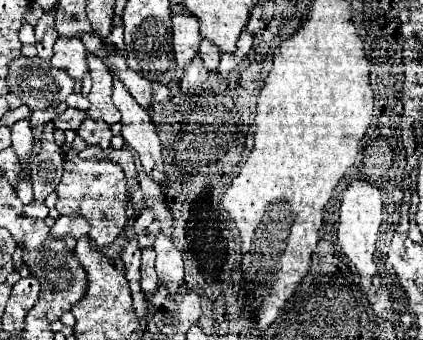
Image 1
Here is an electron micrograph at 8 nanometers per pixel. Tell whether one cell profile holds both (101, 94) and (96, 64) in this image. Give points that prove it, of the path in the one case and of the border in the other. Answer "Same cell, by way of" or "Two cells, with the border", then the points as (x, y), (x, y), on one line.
Same cell, by way of (104, 82)

